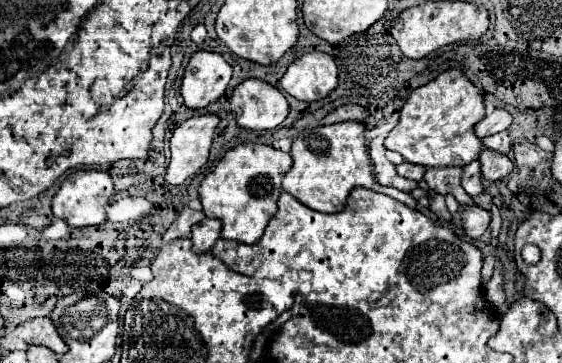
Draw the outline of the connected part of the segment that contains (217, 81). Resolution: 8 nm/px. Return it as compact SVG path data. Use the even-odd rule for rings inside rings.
M199 50L191 56L183 84L181 96L187 108L199 110L219 100L231 80L231 66L215 52Z

